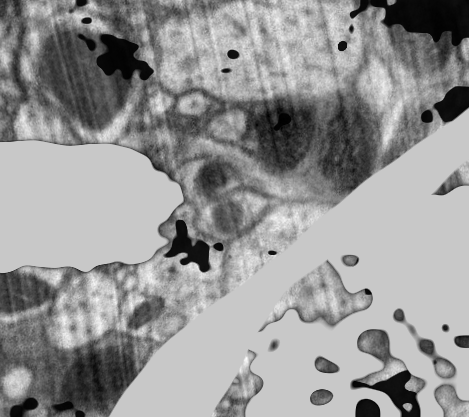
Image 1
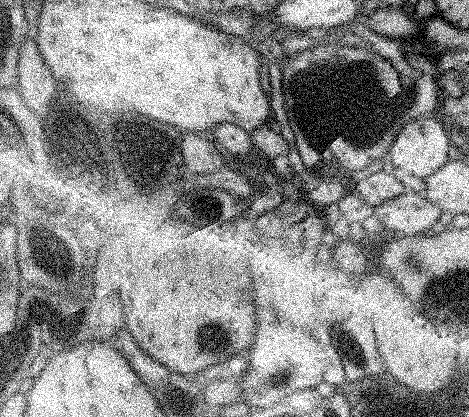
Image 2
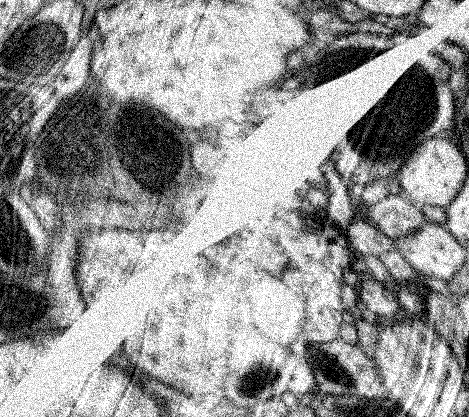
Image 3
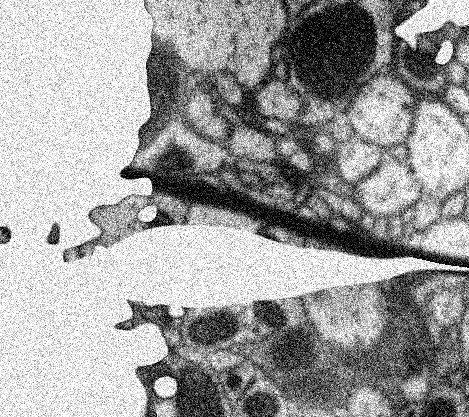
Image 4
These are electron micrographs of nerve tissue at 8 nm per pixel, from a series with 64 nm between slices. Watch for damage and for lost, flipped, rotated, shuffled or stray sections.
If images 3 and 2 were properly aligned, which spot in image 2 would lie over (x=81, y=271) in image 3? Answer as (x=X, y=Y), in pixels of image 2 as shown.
(x=97, y=278)

